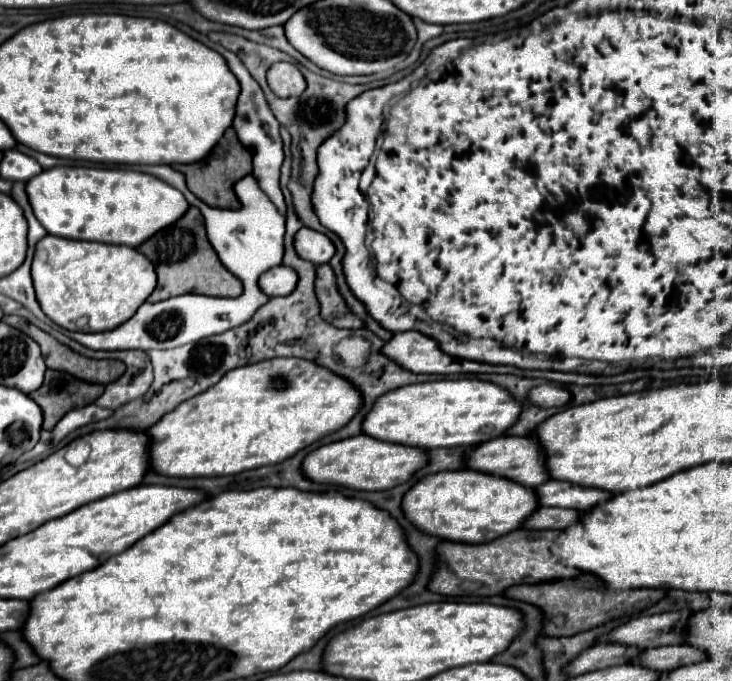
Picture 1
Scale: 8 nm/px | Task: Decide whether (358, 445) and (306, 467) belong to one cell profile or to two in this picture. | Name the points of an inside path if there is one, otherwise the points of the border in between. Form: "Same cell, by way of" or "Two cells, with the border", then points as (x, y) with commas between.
Same cell, by way of (313, 459)

